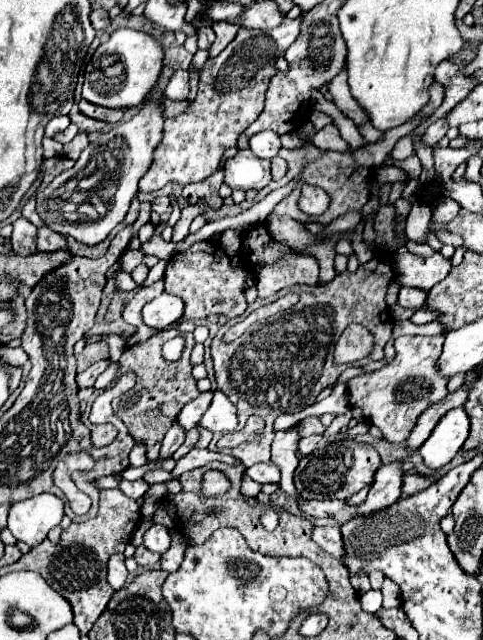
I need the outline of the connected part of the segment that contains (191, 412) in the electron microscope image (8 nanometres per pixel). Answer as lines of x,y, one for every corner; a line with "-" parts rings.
210,389
210,391
204,391
204,393
200,393
196,399
192,399
190,403
186,403
186,407
182,407
182,411
180,411
180,415
178,415
178,421
180,421
180,425
182,425
186,431
198,425
200,417
204,415
204,411
206,411
206,409
210,407
210,403
212,403
212,395
214,395
212,389

